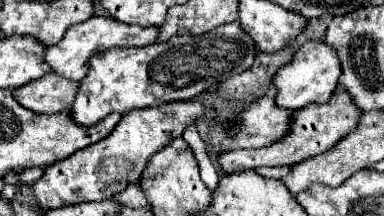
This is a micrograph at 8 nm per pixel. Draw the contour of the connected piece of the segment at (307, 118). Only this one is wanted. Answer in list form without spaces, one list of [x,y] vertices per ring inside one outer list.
[[[336,88],[334,94],[326,104],[312,104],[312,108],[302,108],[300,112],[292,114],[292,122],[288,132],[276,140],[270,146],[256,148],[256,150],[232,150],[224,152],[218,156],[218,164],[224,172],[234,172],[234,170],[252,170],[256,166],[292,166],[302,160],[308,160],[312,156],[318,156],[326,150],[330,150],[338,140],[342,140],[348,132],[356,128],[360,112],[348,104],[348,96],[344,96],[344,88]]]

